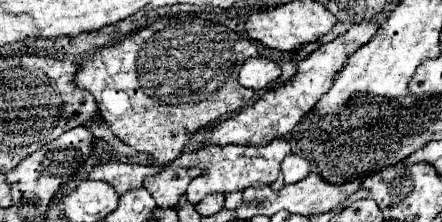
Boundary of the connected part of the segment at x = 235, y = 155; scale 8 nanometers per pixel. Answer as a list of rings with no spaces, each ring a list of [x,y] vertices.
[[[277,138],[267,146],[249,146],[249,148],[241,148],[241,146],[225,146],[225,148],[217,148],[217,146],[207,146],[203,150],[197,152],[187,152],[181,158],[173,160],[167,166],[181,166],[181,168],[197,168],[201,166],[201,176],[193,178],[187,192],[183,194],[185,200],[189,200],[191,204],[201,202],[207,194],[211,192],[237,192],[237,190],[245,190],[247,186],[253,186],[257,182],[261,184],[271,184],[277,180],[281,162],[287,154],[292,153],[292,148],[287,140]]]

